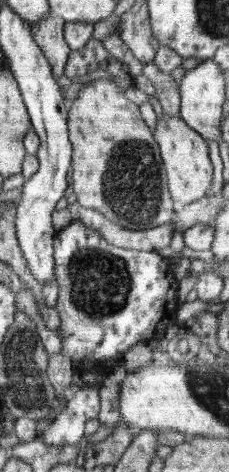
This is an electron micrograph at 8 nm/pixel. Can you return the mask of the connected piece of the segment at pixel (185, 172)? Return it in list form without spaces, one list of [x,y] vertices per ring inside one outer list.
[[[164,112],[157,117],[153,135],[165,165],[168,190],[176,208],[188,205],[208,193],[212,185],[213,167],[210,162],[208,143],[194,131],[180,116]]]

